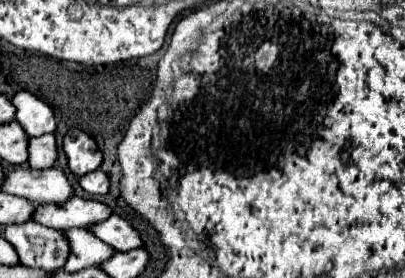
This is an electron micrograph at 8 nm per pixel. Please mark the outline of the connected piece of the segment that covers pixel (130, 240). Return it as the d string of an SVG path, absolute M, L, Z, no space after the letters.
M111 214L105 222L97 222L93 226L87 226L89 232L93 232L97 238L101 238L105 244L113 246L117 252L129 252L135 248L141 248L139 232L121 216Z

